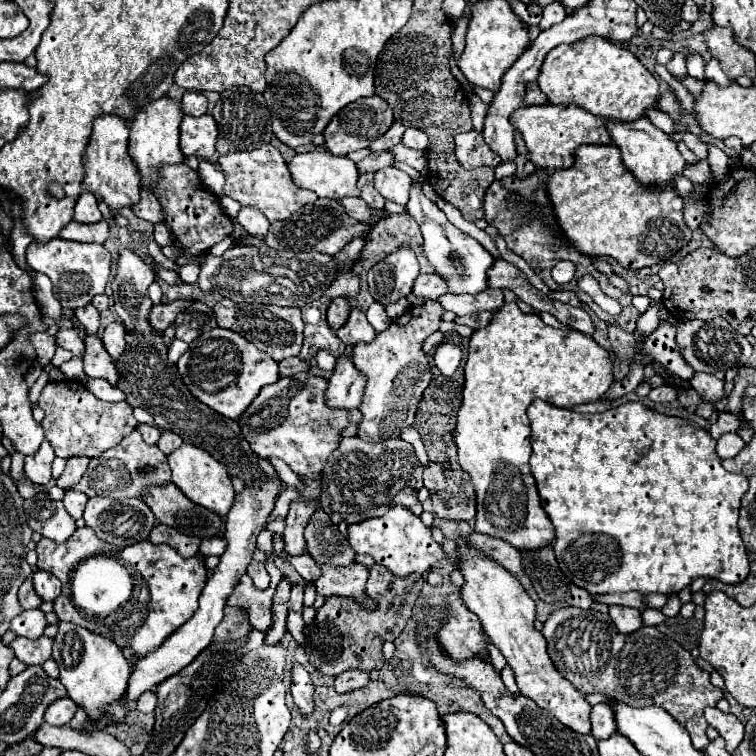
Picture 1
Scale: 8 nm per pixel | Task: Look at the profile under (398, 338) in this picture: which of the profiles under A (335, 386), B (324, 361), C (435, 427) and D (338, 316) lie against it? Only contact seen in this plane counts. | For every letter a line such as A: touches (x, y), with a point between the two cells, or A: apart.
A: touches (363, 375)
B: apart
C: touches (420, 401)
D: apart

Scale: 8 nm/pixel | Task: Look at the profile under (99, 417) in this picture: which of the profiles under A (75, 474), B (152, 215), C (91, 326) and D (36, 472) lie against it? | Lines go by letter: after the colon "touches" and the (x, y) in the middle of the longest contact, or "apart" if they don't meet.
A: touches (78, 455)
B: apart
C: apart
D: touches (50, 446)

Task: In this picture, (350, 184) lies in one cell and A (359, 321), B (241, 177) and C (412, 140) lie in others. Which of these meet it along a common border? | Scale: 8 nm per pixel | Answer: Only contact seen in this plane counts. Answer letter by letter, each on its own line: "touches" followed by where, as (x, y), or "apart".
A: apart
B: touches (299, 186)
C: apart

